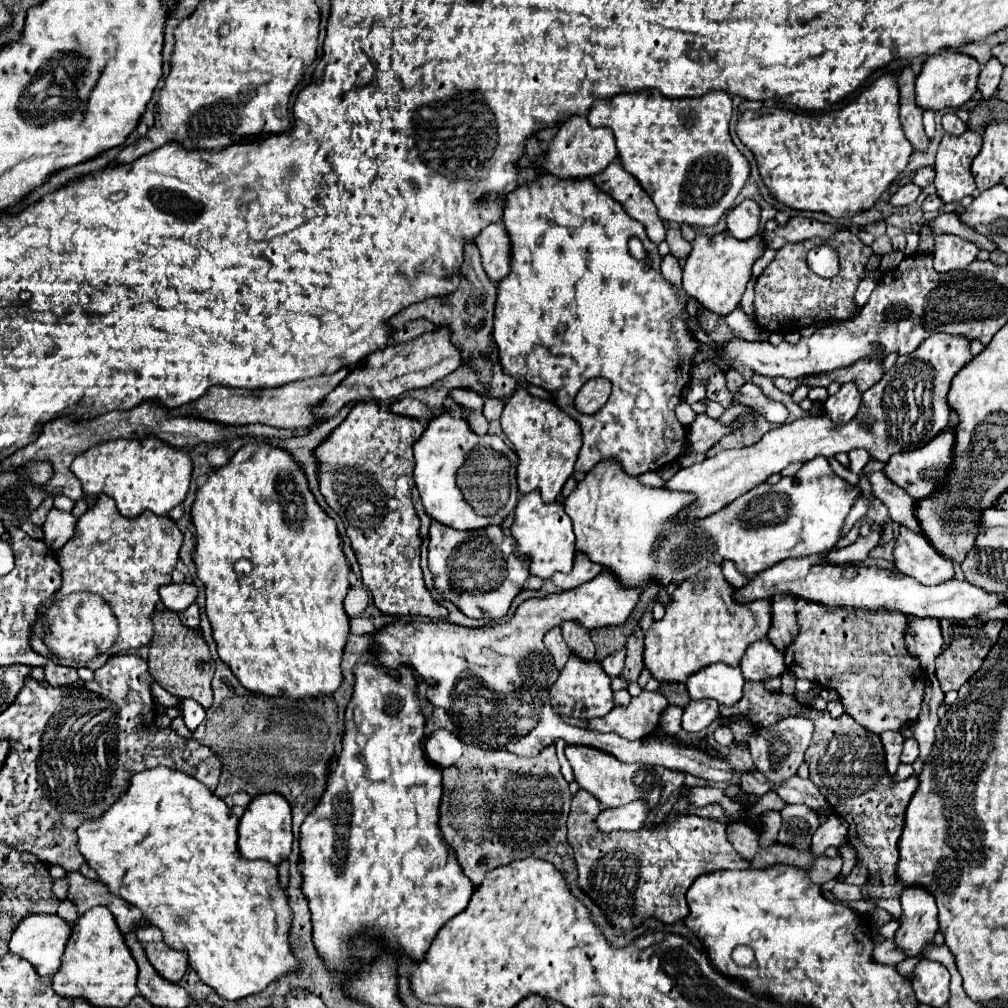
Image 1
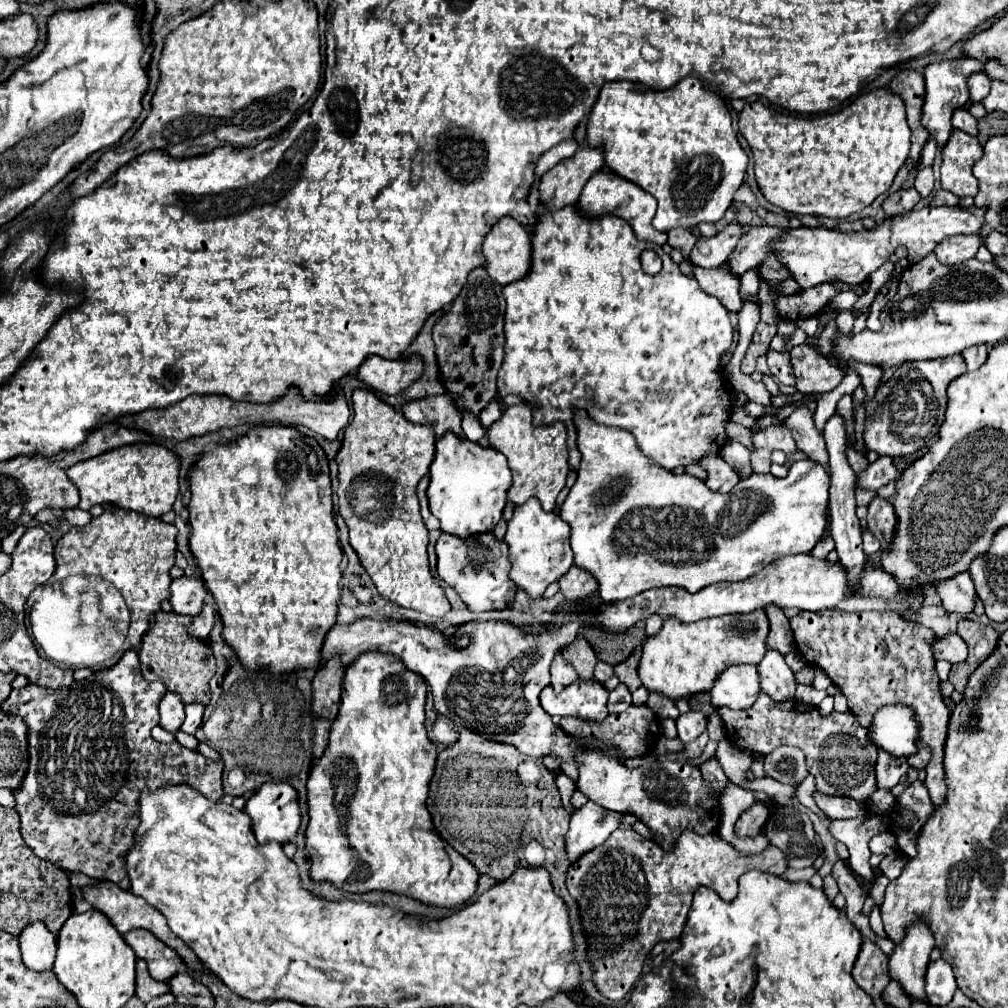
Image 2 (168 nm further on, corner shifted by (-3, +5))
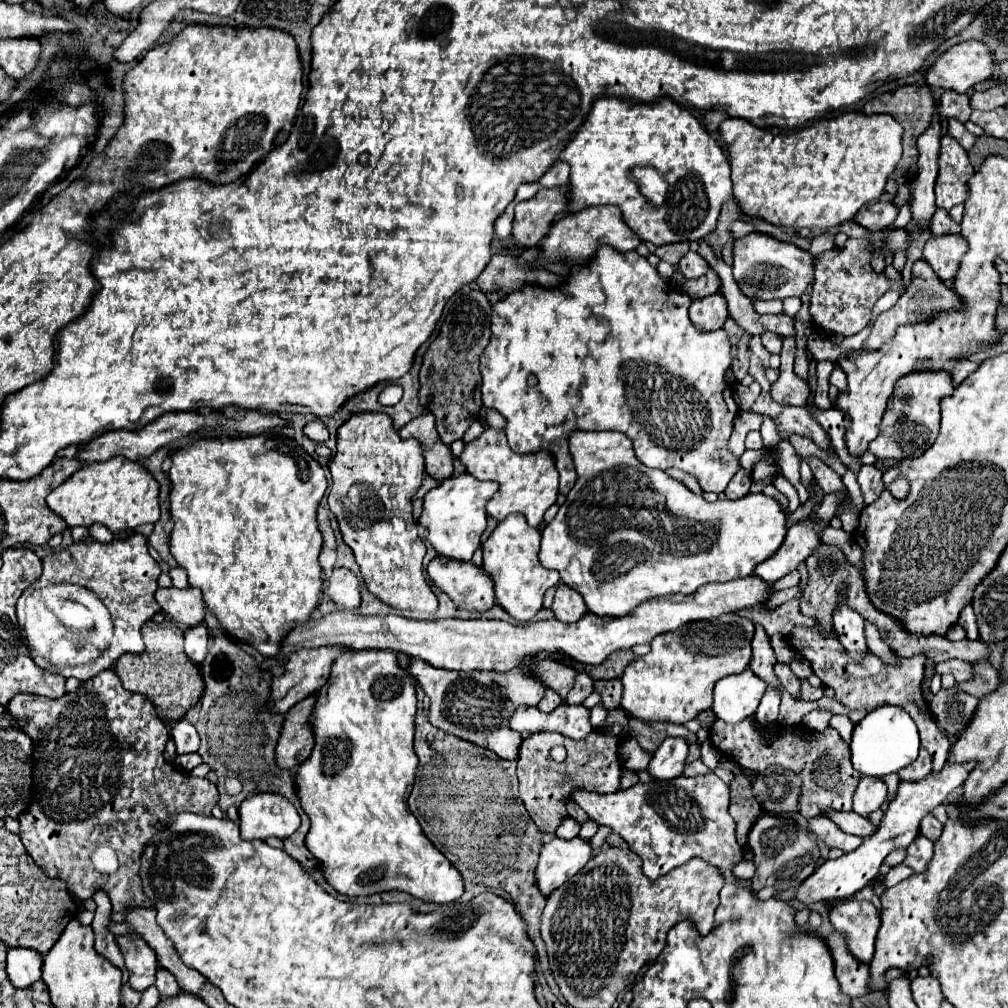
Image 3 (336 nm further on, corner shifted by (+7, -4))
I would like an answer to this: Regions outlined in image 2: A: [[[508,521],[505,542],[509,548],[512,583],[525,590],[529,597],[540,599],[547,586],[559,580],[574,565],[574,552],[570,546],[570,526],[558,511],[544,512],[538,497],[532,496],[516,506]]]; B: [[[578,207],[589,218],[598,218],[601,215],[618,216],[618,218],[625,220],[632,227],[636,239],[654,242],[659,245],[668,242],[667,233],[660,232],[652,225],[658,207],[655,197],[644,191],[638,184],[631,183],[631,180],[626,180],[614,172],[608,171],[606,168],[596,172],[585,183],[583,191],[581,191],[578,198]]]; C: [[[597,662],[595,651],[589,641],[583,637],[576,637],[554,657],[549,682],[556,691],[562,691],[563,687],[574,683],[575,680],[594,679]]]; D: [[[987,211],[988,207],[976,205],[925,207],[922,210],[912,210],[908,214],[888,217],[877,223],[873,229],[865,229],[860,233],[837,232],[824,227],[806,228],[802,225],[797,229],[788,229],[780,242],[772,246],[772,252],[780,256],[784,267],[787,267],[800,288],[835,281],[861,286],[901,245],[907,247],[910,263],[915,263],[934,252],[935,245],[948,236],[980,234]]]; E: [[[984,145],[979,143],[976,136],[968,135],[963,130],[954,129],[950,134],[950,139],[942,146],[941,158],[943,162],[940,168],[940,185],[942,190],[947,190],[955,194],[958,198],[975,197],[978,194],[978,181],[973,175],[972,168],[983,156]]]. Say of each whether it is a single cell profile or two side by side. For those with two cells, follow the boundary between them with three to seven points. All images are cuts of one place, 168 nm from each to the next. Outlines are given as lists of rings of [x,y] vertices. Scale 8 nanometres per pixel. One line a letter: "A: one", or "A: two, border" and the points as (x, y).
A: one
B: one
C: two, border (562, 651), (562, 655), (576, 671), (578, 678)
D: one
E: one

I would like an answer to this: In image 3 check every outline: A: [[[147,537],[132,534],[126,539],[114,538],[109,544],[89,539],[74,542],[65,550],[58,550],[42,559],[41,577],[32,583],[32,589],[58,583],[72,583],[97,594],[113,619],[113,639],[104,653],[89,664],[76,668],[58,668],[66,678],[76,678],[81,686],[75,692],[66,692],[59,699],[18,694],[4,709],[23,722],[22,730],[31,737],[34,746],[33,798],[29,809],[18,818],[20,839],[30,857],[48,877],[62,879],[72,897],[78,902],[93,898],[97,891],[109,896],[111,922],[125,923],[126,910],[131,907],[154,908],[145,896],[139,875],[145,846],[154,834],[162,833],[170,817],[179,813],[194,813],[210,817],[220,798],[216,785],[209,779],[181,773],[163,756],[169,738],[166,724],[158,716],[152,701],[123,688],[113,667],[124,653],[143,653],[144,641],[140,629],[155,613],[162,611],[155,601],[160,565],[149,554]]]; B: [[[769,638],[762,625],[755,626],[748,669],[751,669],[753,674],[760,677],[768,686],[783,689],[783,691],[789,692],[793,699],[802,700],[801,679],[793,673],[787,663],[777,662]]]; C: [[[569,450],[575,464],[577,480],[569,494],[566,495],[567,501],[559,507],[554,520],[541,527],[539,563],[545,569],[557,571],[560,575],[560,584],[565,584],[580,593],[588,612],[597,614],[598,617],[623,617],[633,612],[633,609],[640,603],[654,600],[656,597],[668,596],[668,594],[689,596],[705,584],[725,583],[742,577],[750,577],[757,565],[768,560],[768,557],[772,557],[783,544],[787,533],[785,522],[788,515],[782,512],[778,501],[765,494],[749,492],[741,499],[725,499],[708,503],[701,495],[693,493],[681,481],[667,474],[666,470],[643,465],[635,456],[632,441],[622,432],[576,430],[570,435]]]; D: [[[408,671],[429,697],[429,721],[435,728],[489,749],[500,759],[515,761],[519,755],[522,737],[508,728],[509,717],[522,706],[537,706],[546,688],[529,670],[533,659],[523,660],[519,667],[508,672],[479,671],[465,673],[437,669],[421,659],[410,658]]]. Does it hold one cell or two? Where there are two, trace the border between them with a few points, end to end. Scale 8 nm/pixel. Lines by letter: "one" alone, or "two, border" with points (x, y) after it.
A: two, border (112, 668), (102, 670), (81, 682)
B: two, border (778, 662), (773, 666), (773, 671), (781, 684), (781, 688)
C: one
D: one

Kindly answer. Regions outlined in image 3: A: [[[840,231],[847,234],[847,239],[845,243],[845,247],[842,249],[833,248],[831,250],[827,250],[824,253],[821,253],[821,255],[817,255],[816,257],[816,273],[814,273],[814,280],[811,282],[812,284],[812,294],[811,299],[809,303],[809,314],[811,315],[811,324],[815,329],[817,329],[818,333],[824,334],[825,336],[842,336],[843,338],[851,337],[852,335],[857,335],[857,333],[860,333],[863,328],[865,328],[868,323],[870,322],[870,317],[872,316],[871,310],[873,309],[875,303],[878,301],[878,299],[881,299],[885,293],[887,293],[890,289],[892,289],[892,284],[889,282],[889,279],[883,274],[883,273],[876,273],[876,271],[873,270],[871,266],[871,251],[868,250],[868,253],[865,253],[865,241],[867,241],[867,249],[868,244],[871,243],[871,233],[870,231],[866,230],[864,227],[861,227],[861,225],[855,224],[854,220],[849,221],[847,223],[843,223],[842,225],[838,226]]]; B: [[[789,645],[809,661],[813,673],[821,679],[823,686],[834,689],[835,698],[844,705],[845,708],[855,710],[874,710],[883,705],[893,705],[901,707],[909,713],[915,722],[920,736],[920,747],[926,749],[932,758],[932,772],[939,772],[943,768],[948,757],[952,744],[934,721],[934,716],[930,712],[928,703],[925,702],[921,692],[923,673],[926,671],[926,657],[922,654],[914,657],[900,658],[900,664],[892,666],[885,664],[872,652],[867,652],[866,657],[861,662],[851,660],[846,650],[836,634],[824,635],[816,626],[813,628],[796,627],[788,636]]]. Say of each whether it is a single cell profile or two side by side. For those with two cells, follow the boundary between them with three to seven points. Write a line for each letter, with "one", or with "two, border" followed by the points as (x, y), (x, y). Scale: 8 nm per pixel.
A: one
B: one

